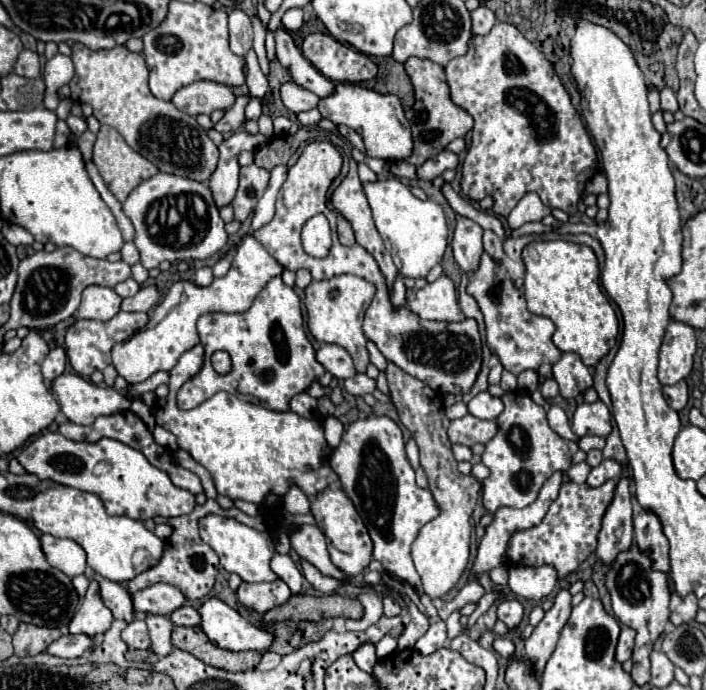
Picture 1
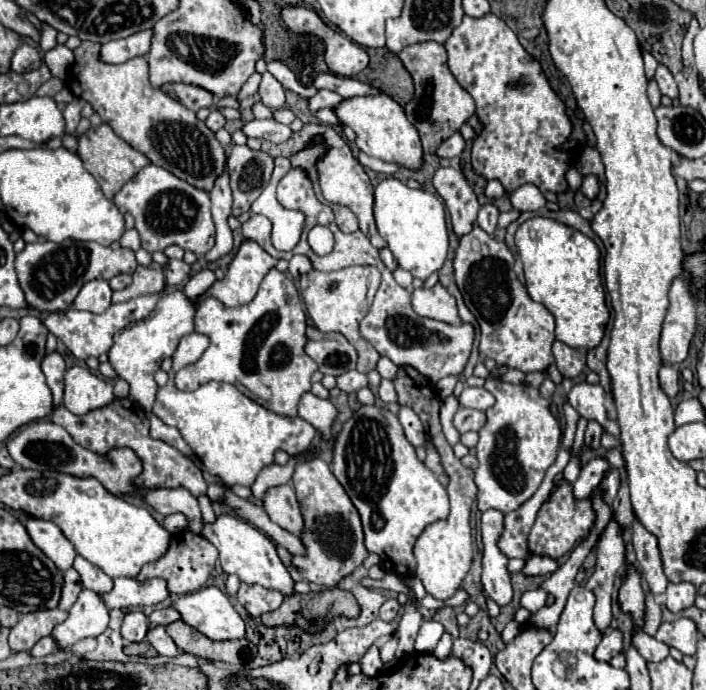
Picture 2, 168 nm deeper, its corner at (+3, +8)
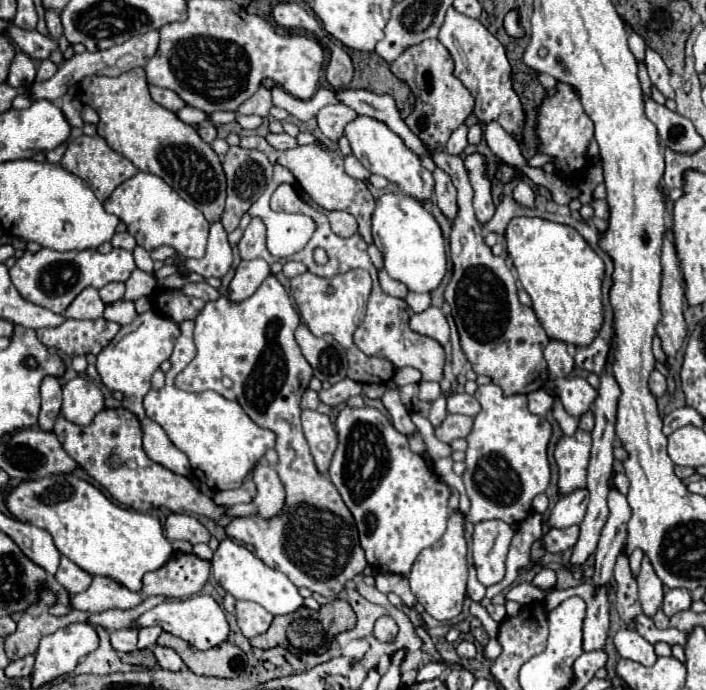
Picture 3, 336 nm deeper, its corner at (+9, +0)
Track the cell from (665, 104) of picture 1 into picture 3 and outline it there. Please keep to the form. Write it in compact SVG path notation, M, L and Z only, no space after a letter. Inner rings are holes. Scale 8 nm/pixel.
M646 49L646 67L648 67L648 75L652 79L652 83L658 87L658 91L666 97L666 99L674 99L674 89L670 87L668 79L670 79L670 71L664 65L664 61L656 55L656 51Z

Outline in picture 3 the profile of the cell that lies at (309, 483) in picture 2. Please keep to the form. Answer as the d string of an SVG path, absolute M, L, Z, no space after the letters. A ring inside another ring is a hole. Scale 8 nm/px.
M268 275L258 291L242 303L232 303L226 295L208 301L196 317L194 343L198 355L178 373L176 387L192 393L212 389L226 399L234 399L254 423L276 433L276 451L280 457L276 471L286 487L286 505L278 517L268 521L256 515L234 519L226 527L226 535L244 545L252 545L258 559L286 573L296 587L306 587L334 599L346 581L362 573L366 559L358 543L352 513L328 475L316 469L302 435L300 401L308 389L312 367L294 339L298 325L300 315L274 275ZM224 377L232 379L232 387L222 385Z

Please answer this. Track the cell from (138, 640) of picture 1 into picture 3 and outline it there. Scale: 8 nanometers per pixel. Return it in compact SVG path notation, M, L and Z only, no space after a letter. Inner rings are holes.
M124 627L124 629L118 629L118 631L112 631L110 633L110 641L112 641L112 647L120 653L128 653L128 651L134 651L136 649L136 641L138 641L138 627Z

